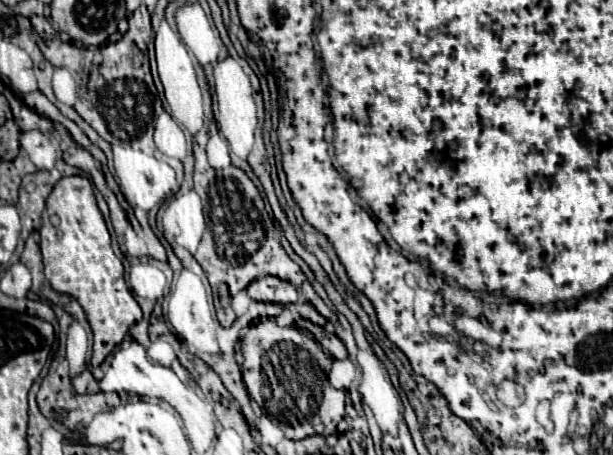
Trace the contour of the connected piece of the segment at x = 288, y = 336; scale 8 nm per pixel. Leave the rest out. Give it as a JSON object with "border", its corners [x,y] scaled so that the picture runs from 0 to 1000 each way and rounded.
{"border":[[[449,719],[449,745],[442,754],[442,767],[426,785],[426,815],[436,833],[432,846],[439,846],[439,855],[429,859],[432,912],[449,934],[462,938],[468,965],[543,952],[563,912],[563,864],[537,851],[533,815],[540,785],[530,780],[501,732],[481,719]]]}

